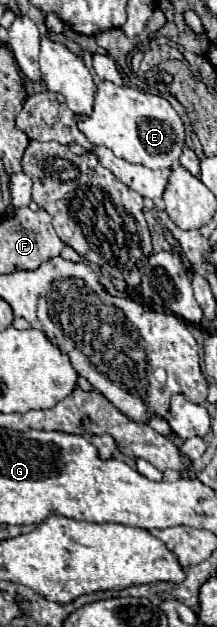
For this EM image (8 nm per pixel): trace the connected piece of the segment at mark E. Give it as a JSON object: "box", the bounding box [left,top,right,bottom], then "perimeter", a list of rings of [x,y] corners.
{"box":[77,81,185,169],"perimeter":[[[101,81],[97,85],[93,113],[79,121],[77,127],[89,143],[107,147],[117,157],[149,169],[171,169],[179,161],[185,143],[183,121],[165,97],[143,93],[125,85],[119,87],[111,81]]]}

